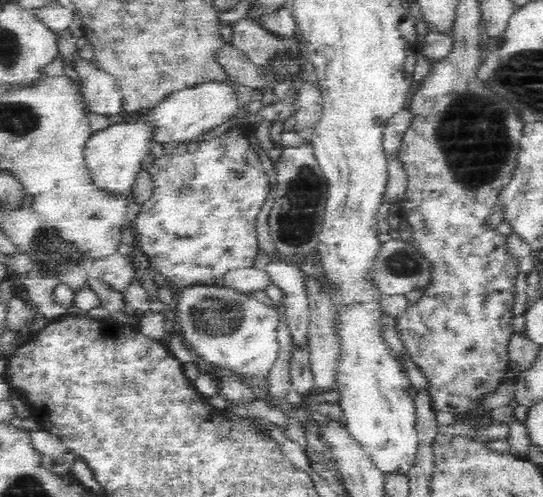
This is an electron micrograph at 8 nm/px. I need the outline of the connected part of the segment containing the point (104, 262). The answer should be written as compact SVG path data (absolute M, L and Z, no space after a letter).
M118 252L88 262L86 274L112 283L113 288L122 293L129 288L131 281L135 278L129 257Z

